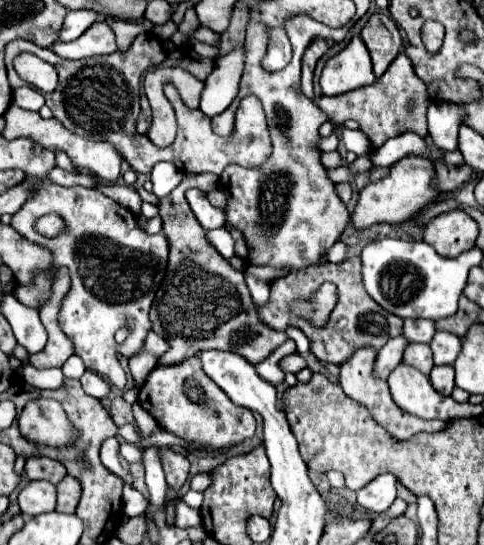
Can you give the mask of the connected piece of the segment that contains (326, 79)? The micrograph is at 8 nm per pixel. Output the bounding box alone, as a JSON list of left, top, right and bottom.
[321,36,375,96]

